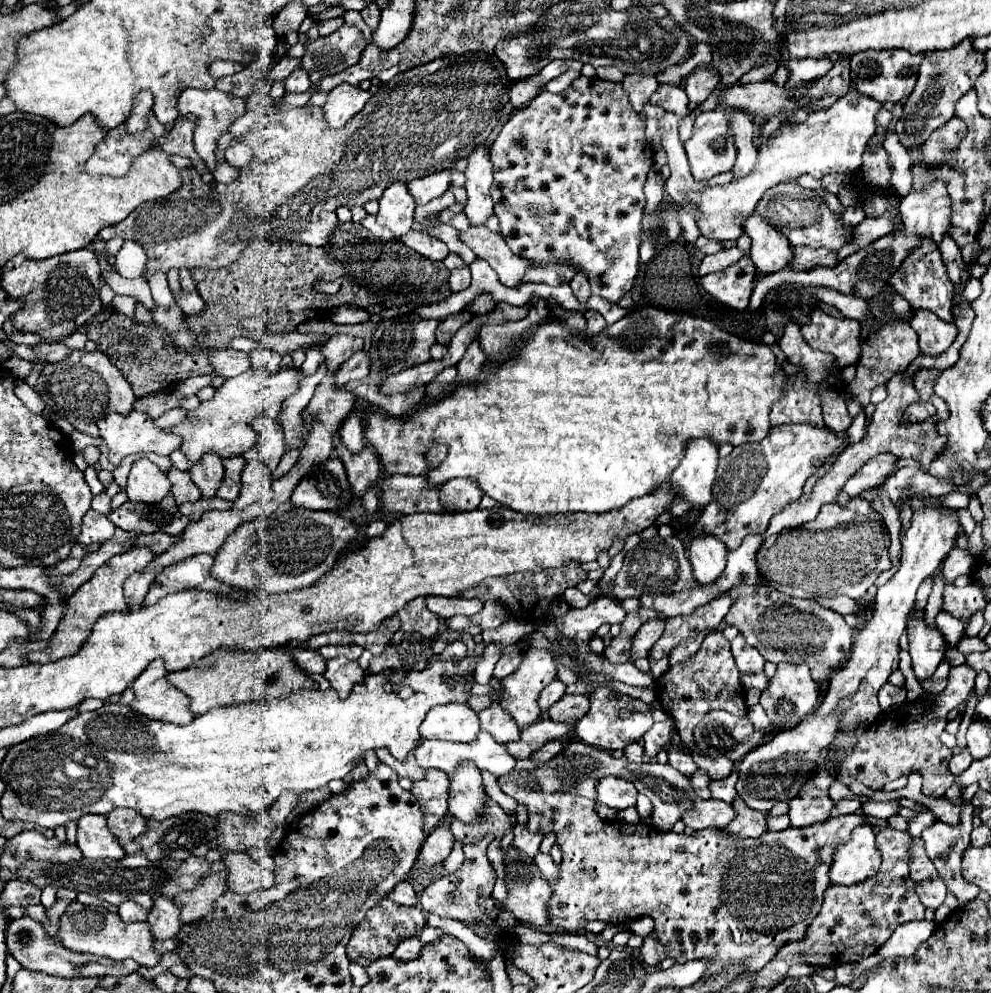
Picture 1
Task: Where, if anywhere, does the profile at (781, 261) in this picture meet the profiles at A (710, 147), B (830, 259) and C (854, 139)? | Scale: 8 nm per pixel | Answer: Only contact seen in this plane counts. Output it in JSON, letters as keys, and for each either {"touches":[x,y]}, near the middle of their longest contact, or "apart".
{"A":"apart","B":{"touches":[792,256]},"C":{"touches":[742,222]}}

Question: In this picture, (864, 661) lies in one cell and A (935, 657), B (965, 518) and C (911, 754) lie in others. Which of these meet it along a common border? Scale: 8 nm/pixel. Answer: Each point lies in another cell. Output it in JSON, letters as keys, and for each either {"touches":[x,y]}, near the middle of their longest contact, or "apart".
{"A":{"touches":[906,623]},"B":{"touches":[958,520]},"C":{"touches":[875,718]}}

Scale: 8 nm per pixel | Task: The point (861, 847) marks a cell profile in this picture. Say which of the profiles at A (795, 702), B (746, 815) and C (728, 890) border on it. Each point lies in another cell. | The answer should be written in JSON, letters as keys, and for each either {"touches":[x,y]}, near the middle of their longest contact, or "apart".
{"A":"apart","B":"apart","C":{"touches":[838,847]}}

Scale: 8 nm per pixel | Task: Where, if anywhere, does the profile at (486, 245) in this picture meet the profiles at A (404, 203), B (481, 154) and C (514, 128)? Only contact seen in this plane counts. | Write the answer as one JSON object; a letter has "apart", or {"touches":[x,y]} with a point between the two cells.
{"A":"apart","B":{"touches":[478,227]},"C":{"touches":[512,251]}}

